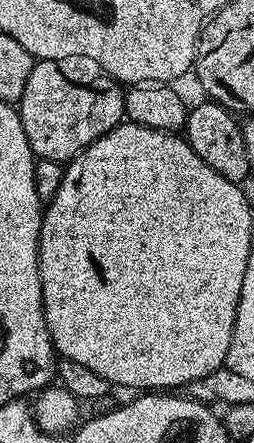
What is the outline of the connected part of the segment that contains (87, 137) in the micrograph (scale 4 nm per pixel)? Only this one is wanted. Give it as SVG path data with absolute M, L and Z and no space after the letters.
M94 57L35 60L30 69L30 77L26 77L26 89L22 89L22 97L18 104L22 129L26 129L33 156L36 159L49 159L63 164L75 159L81 151L98 141L98 137L120 126L125 118L124 92L125 88L105 73L102 65L94 61Z

